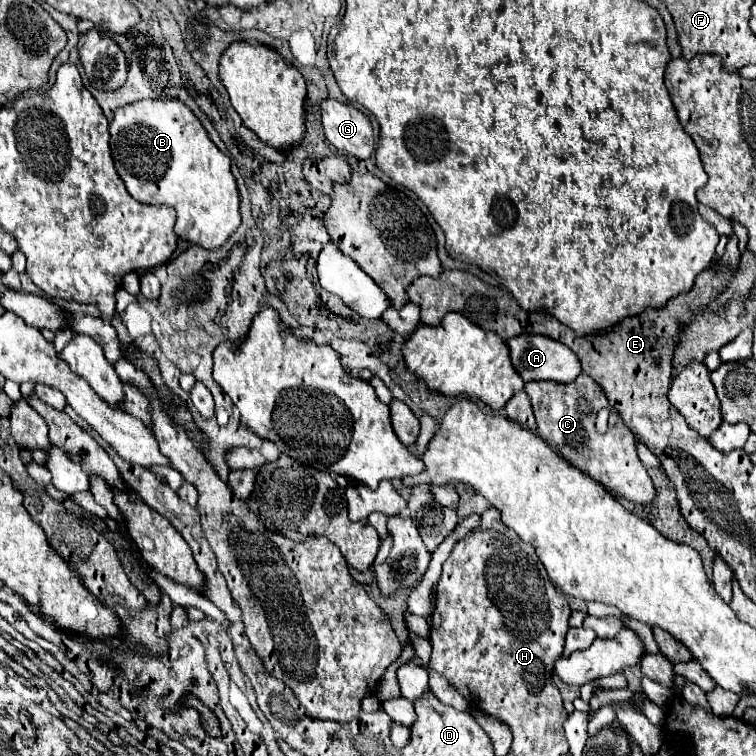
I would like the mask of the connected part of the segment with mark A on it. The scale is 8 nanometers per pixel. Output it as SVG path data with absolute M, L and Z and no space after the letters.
M519 335L519 337L511 337L509 341L505 341L509 347L509 355L511 355L511 363L513 369L523 377L523 381L557 381L557 383L571 383L579 373L581 373L581 365L577 355L573 355L573 351L569 351L569 347L565 347L559 341L553 341L545 335Z

